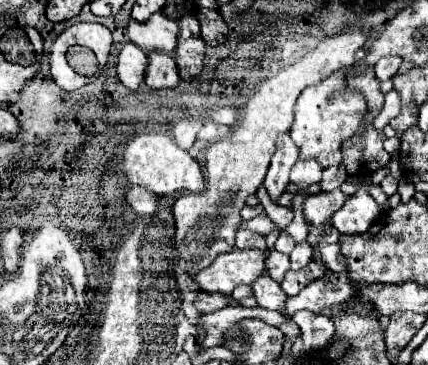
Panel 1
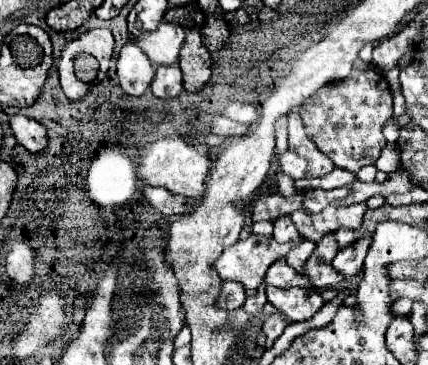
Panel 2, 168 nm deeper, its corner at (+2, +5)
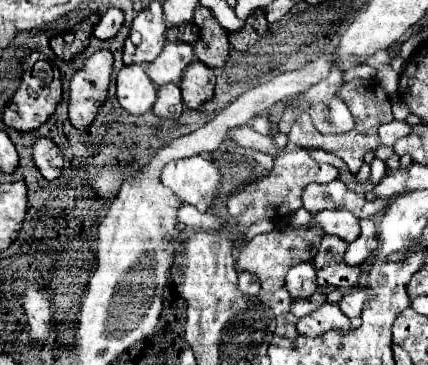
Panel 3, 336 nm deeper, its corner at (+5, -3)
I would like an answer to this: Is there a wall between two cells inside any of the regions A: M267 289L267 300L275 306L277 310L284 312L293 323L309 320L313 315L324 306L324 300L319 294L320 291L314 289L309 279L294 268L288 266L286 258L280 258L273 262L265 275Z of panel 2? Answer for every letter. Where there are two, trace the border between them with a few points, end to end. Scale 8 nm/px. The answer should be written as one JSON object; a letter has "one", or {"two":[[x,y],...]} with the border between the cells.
{"A":{"two":[[267,285],[284,288],[292,286],[312,287]]}}

